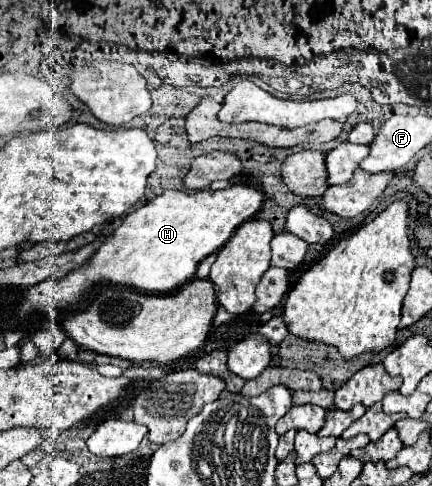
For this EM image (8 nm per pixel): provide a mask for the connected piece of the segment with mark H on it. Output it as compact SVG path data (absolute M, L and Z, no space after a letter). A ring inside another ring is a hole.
M233 183L219 191L169 189L141 209L131 211L121 227L107 237L97 251L97 257L93 257L85 269L77 269L77 273L71 273L65 281L43 281L31 287L18 307L17 315L26 317L40 312L44 317L55 317L55 311L79 303L83 293L99 281L137 287L157 295L175 293L195 277L199 263L207 255L219 251L241 223L255 217L263 201L263 193L245 183Z

